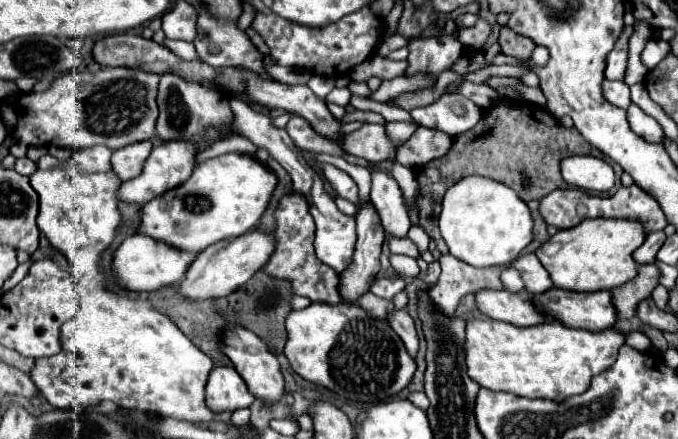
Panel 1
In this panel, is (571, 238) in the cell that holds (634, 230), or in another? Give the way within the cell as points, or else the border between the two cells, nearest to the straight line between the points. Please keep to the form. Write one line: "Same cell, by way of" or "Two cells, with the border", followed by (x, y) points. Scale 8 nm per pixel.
Same cell, by way of (600, 244)

